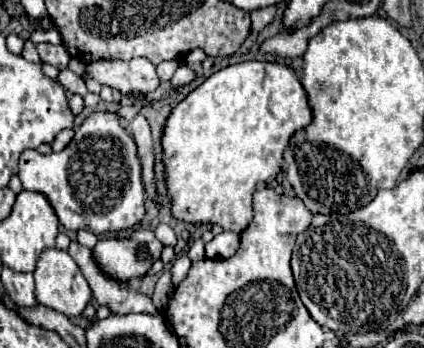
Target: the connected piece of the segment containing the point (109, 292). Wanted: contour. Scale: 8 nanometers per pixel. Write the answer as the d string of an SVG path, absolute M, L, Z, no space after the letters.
M71 242L67 248L69 256L77 262L81 268L83 276L87 278L95 298L99 300L101 306L109 306L113 314L129 314L129 312L143 312L143 314L153 314L159 316L161 312L153 306L151 298L147 298L141 292L131 292L125 282L111 280L103 276L99 266L95 264L91 250L81 246L79 242Z

